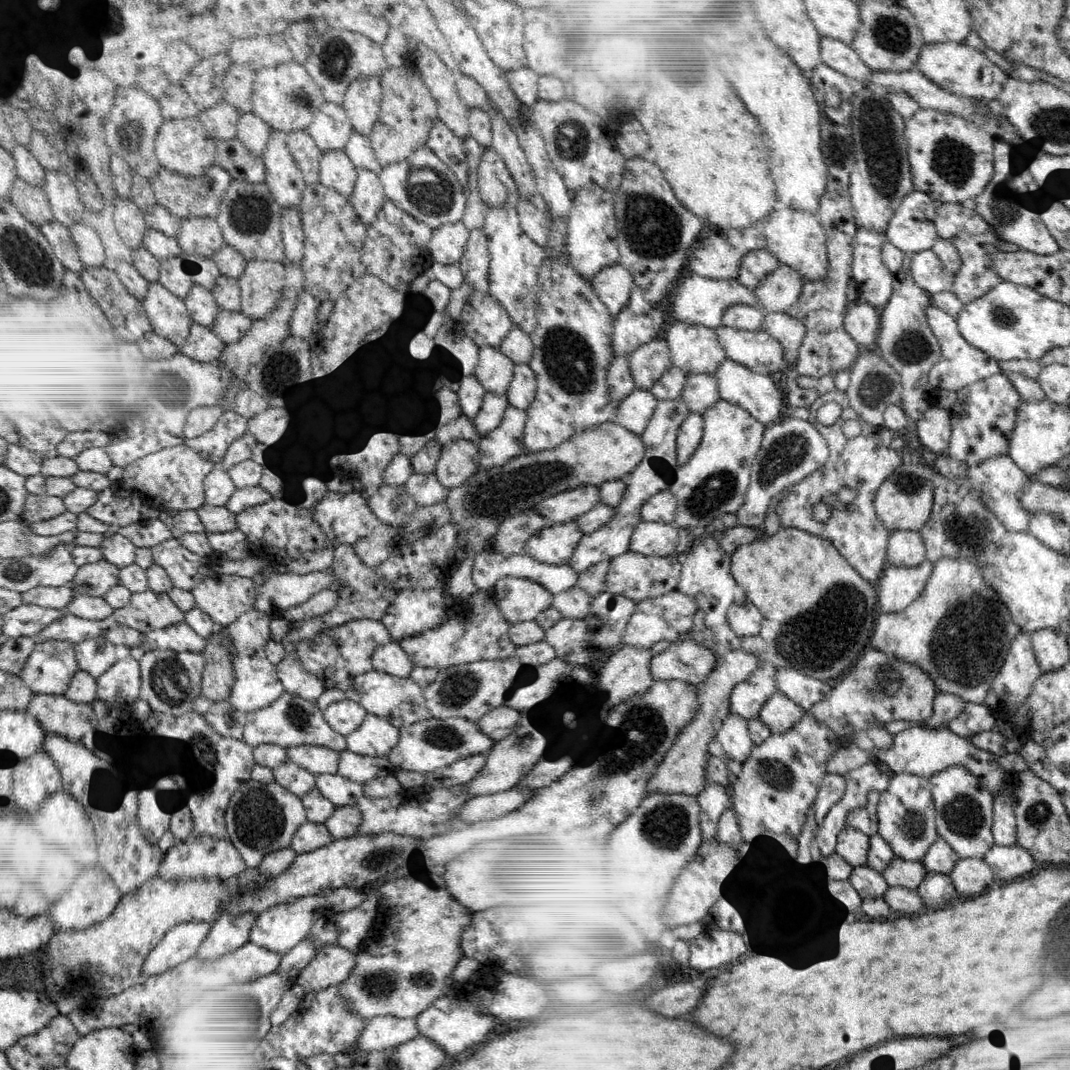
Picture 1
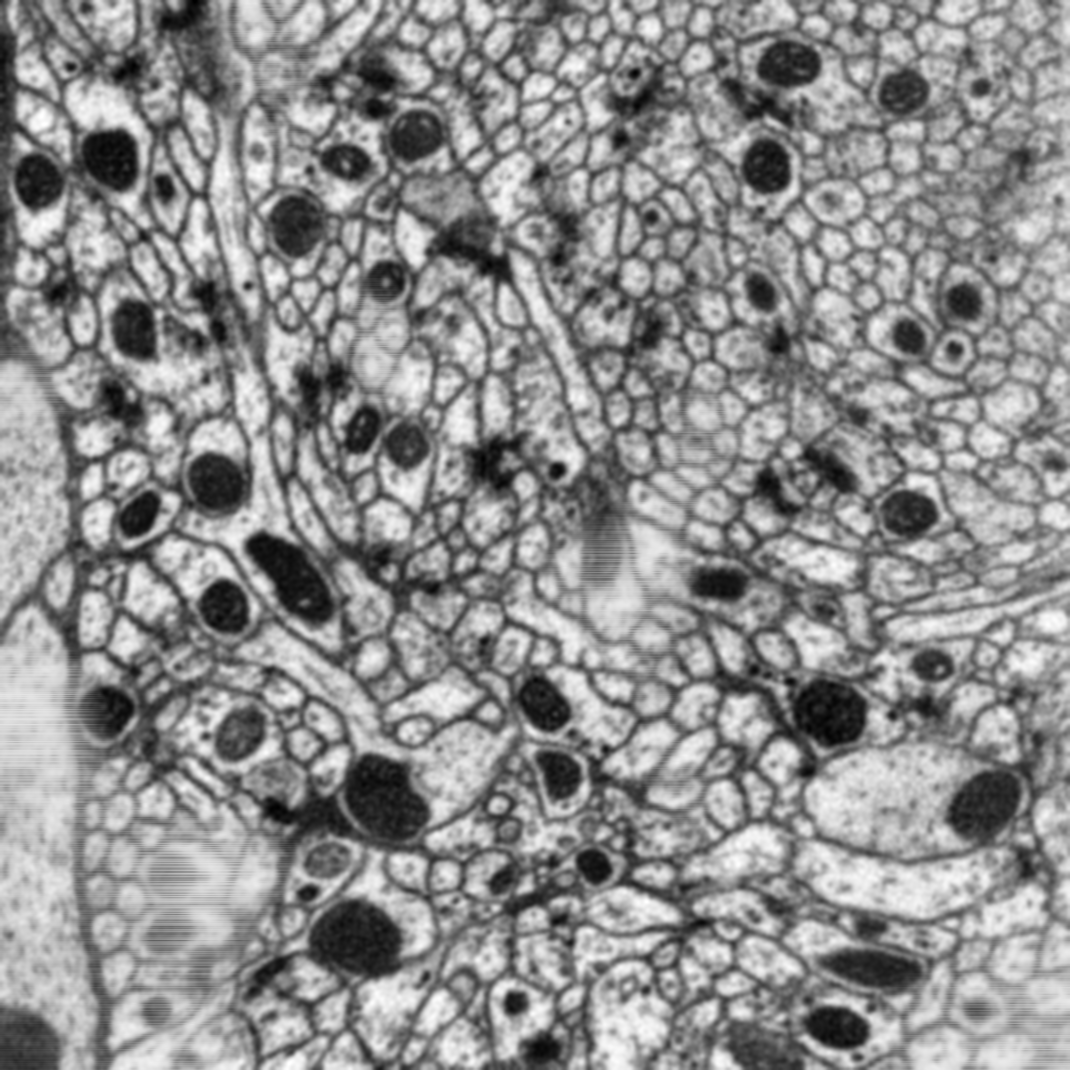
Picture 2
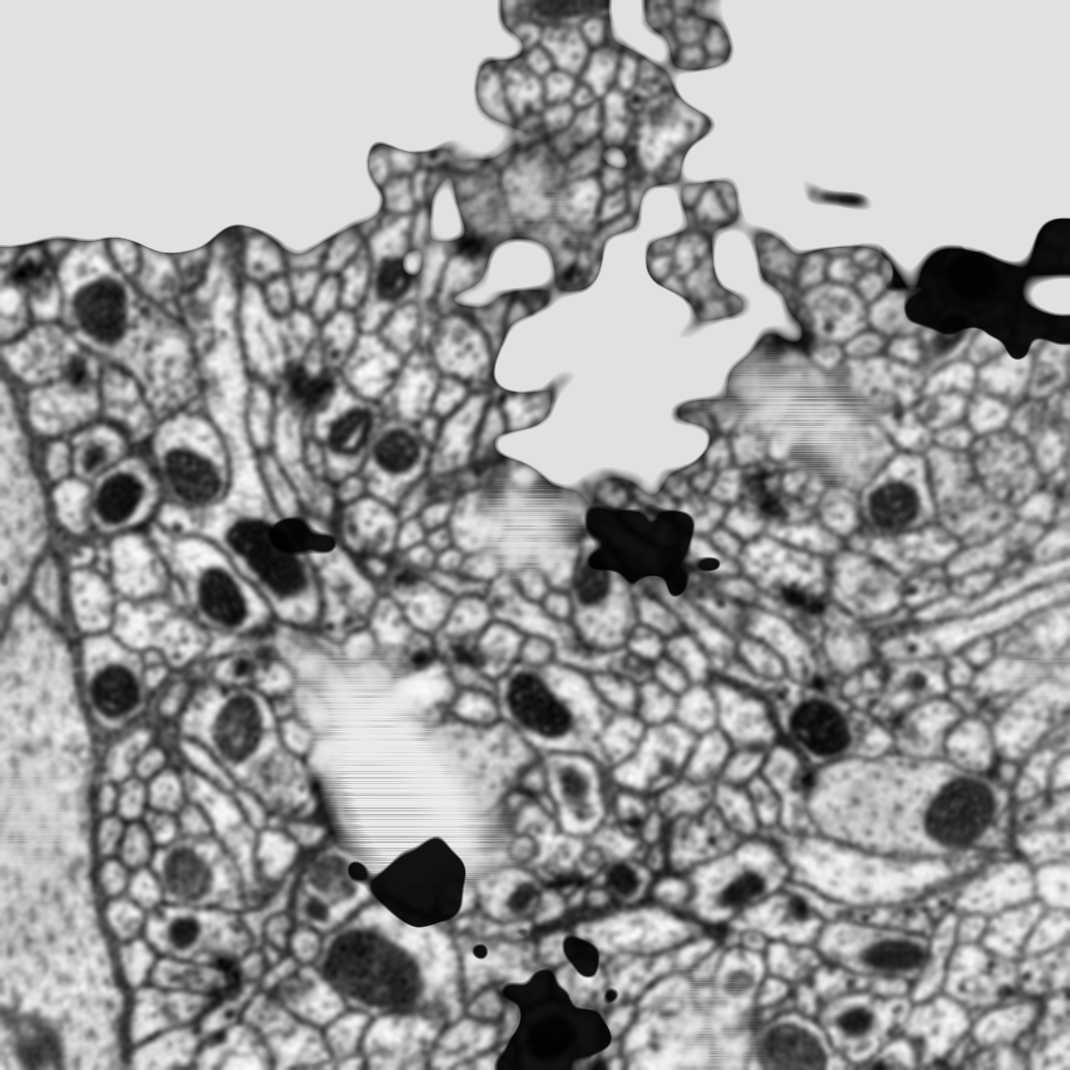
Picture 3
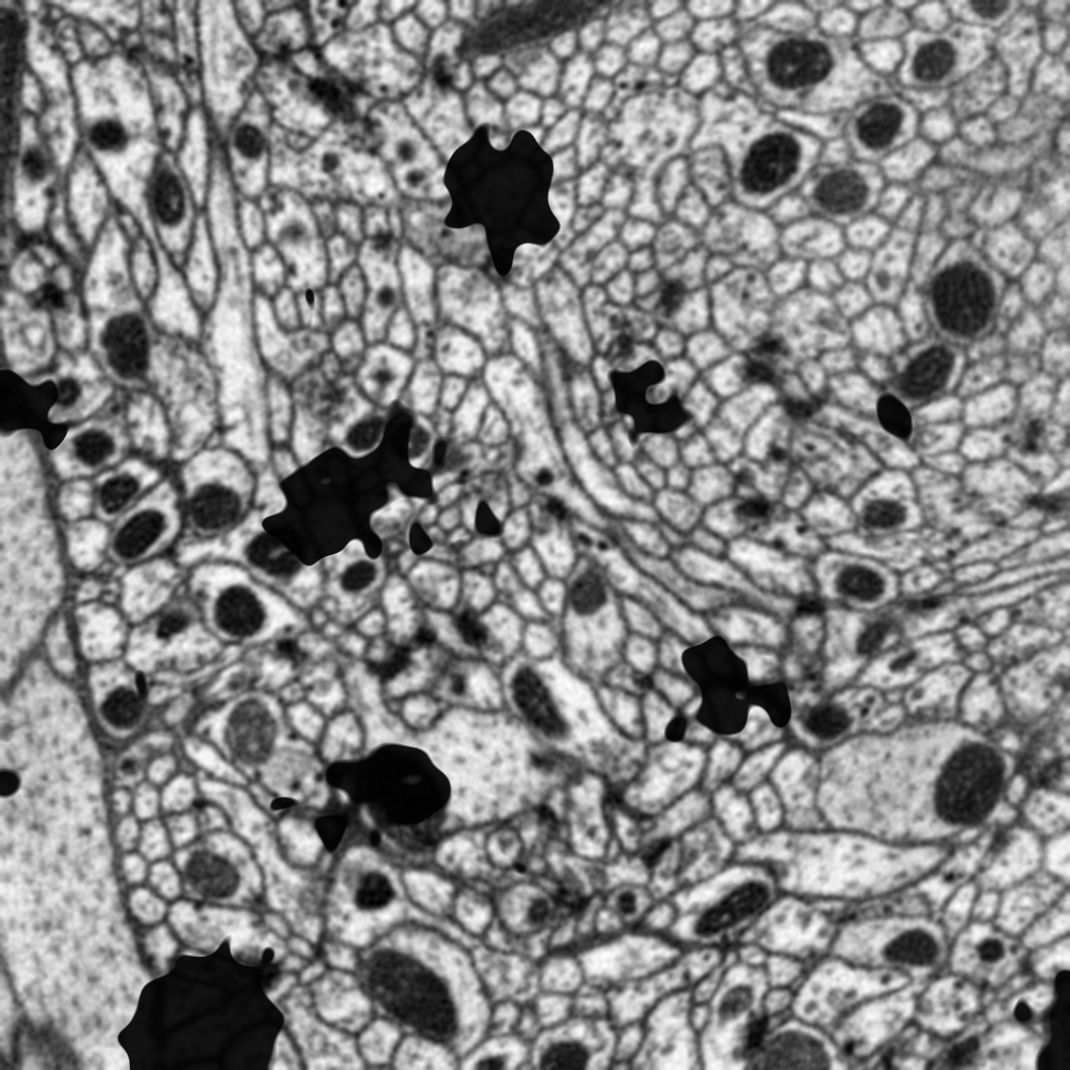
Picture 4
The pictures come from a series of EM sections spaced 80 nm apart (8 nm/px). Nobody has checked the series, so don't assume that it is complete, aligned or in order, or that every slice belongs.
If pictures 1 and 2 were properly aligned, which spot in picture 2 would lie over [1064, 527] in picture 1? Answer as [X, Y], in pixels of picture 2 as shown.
[430, 1027]

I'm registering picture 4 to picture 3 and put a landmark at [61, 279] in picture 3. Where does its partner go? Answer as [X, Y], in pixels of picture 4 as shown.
[91, 311]

